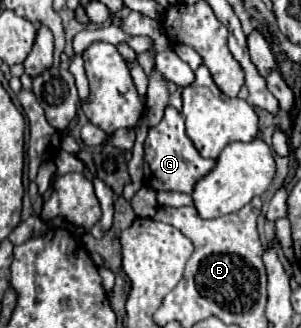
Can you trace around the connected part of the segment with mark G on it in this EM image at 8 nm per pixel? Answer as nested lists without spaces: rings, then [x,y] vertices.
[[[167,106],[163,120],[149,130],[147,140],[145,140],[145,158],[143,158],[143,174],[145,174],[143,182],[145,182],[145,186],[149,186],[157,192],[173,190],[173,192],[191,194],[193,186],[207,172],[211,172],[215,164],[217,164],[215,160],[207,160],[197,152],[191,138],[185,134],[183,116],[173,106]]]

